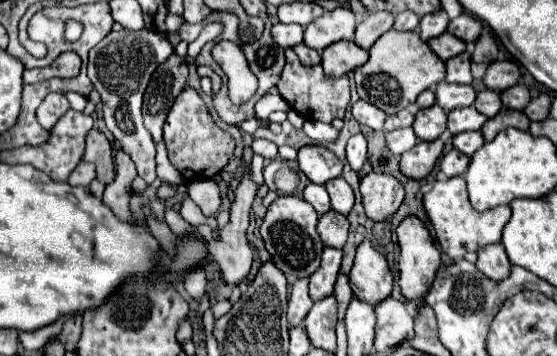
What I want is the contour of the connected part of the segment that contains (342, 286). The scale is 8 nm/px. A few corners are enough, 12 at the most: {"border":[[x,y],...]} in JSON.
{"border":[[338,276],[334,296],[338,300],[338,320],[344,320],[352,290],[348,276]]}

